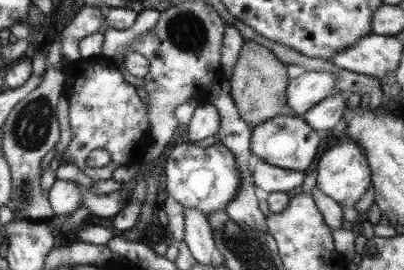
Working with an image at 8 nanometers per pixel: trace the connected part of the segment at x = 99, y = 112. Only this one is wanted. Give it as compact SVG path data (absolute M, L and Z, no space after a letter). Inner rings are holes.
M98 54L90 58L78 58L76 61L69 62L66 70L66 86L62 92L68 104L68 126L70 127L71 138L66 150L59 156L60 162L67 162L76 166L92 182L98 182L98 180L111 178L114 170L118 169L119 166L125 166L125 164L133 161L140 164L140 161L145 159L146 150L150 149L150 136L144 105L136 95L134 86L122 79L122 75L118 73L113 60ZM97 148L108 151L111 162L106 167L92 168L86 165L88 152Z

